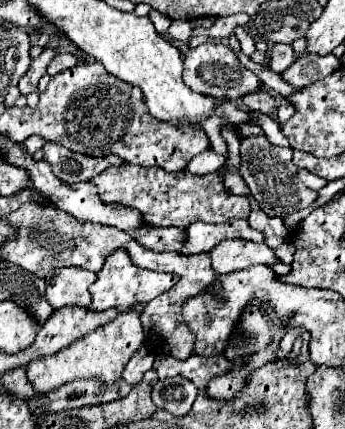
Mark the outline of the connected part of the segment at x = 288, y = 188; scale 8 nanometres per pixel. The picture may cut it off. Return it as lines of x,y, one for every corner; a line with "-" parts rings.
247,136
241,144
241,176
245,178
251,194
261,204
261,210
269,216
287,218
293,212
299,212
311,206
317,198
317,192
303,186
297,178
297,166
293,160
293,148
279,148
267,140
267,136

